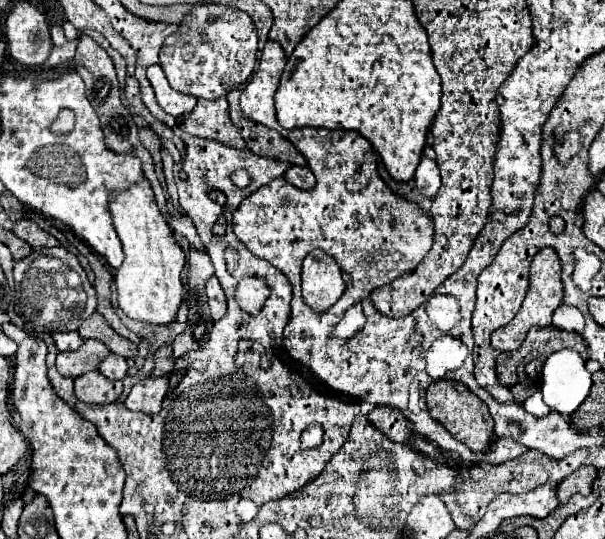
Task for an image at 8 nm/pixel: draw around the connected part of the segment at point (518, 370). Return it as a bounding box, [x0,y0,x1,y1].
[496,326,588,388]

